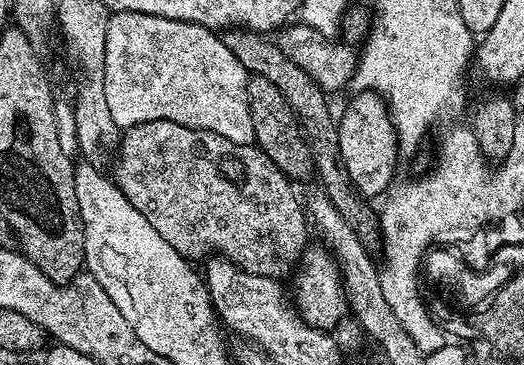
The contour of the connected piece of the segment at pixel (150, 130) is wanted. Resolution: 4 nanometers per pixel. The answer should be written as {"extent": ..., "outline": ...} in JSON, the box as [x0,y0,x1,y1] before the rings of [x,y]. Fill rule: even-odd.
{"extent":[114,120,310,281],"outline":[[[155,120],[127,129],[121,135],[118,145],[119,152],[120,161],[116,164],[114,179],[122,190],[122,194],[126,194],[126,198],[130,198],[130,206],[134,206],[134,210],[138,210],[138,214],[142,214],[142,218],[146,218],[146,222],[150,222],[150,226],[154,226],[154,230],[158,230],[158,234],[162,234],[162,238],[166,238],[166,242],[170,242],[170,246],[174,246],[174,250],[178,250],[178,254],[185,260],[197,262],[196,260],[201,259],[200,261],[203,261],[215,254],[217,257],[224,257],[230,263],[236,264],[243,271],[248,271],[254,275],[268,276],[272,280],[279,281],[283,278],[282,276],[291,277],[293,275],[300,255],[310,244],[310,240],[308,240],[308,230],[310,232],[310,228],[306,223],[305,205],[302,203],[300,196],[299,198],[296,197],[296,192],[292,189],[295,188],[293,181],[289,180],[282,170],[278,170],[276,163],[261,148],[256,147],[255,144],[230,142],[230,138],[222,138],[220,134],[214,134],[208,130],[198,130],[190,126],[182,126],[178,122]]]}

